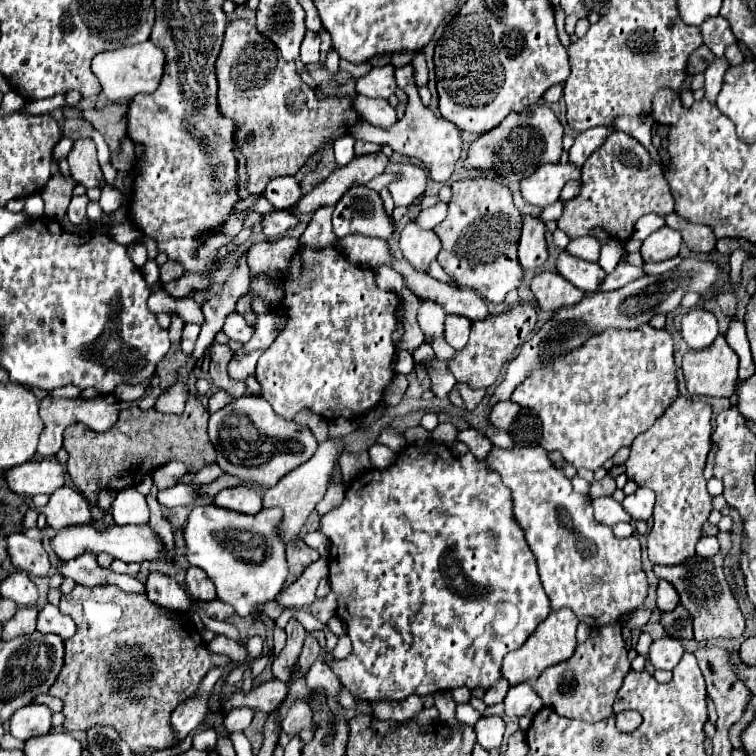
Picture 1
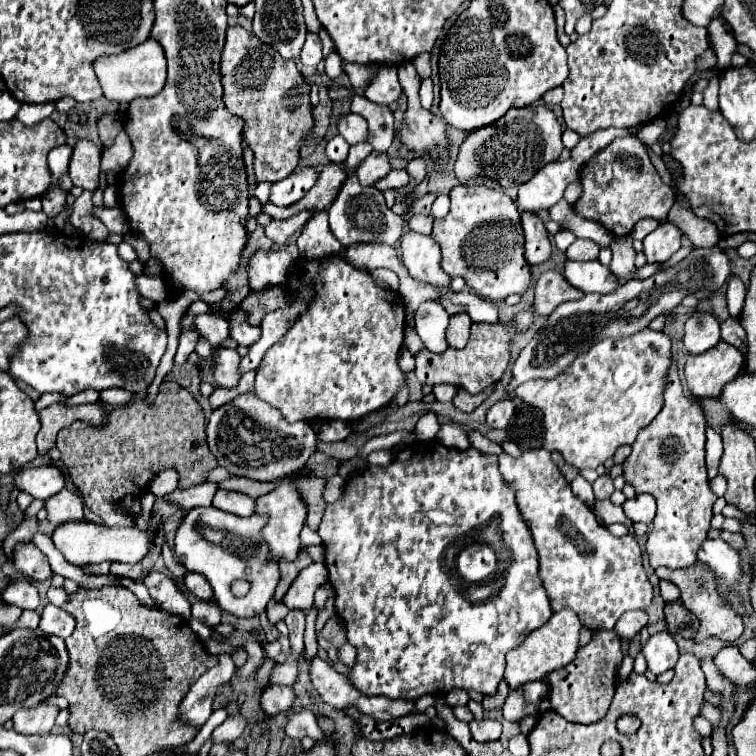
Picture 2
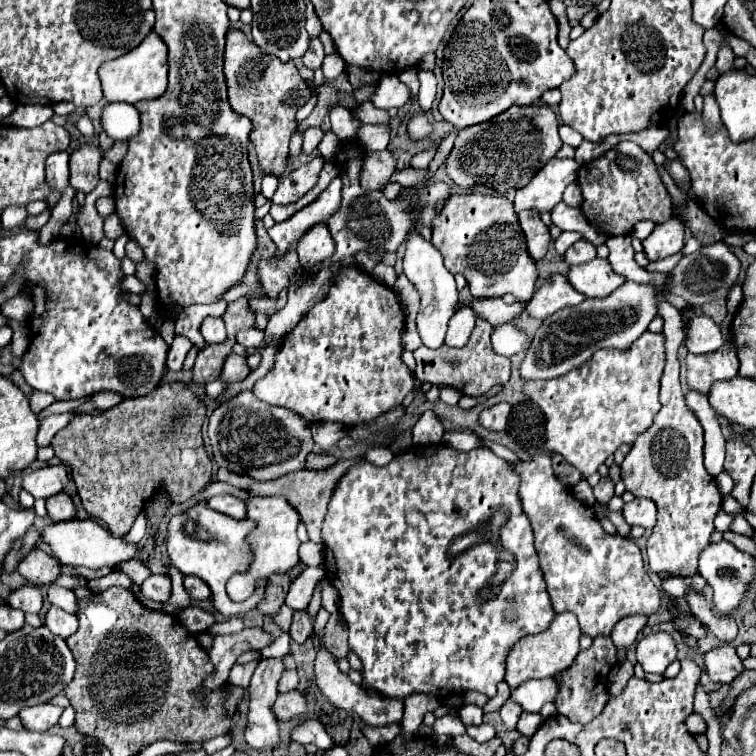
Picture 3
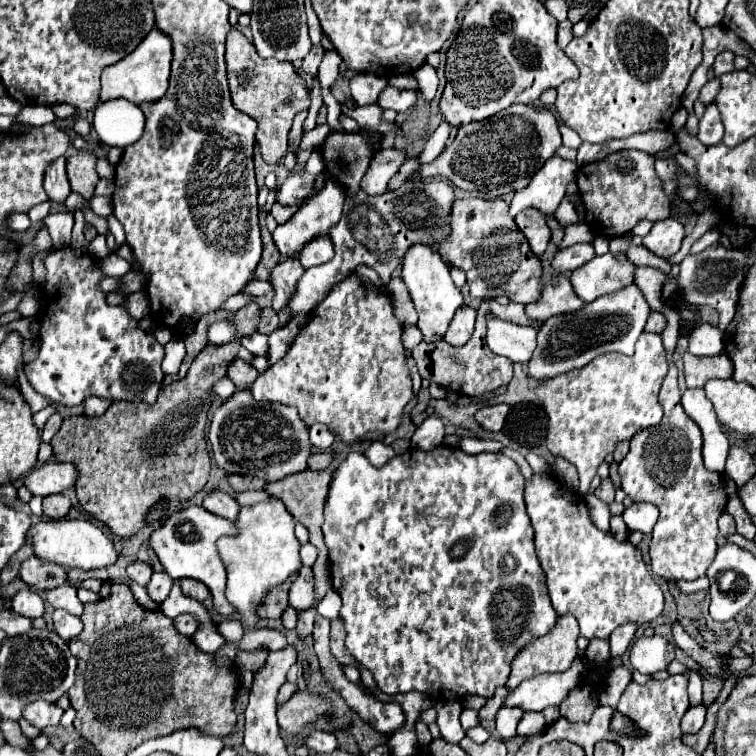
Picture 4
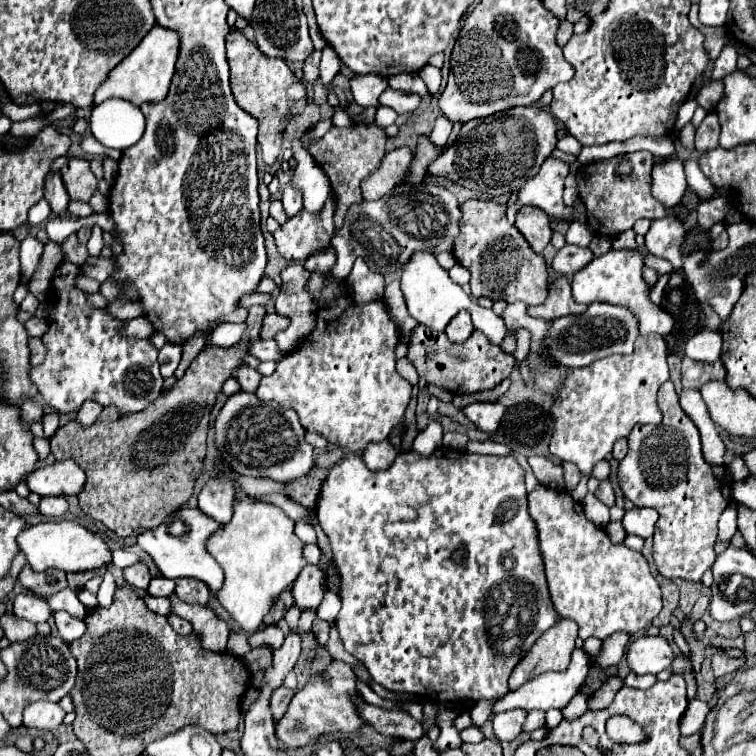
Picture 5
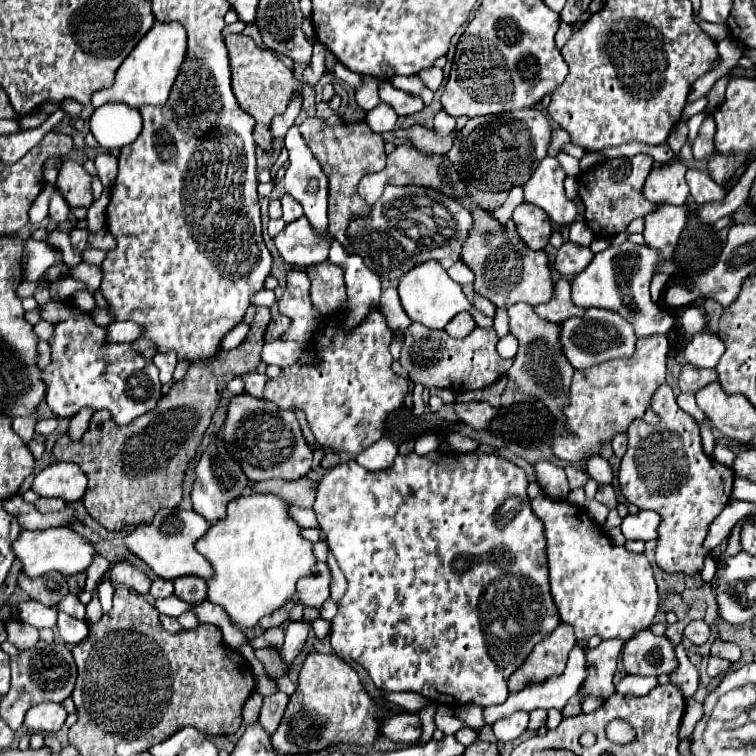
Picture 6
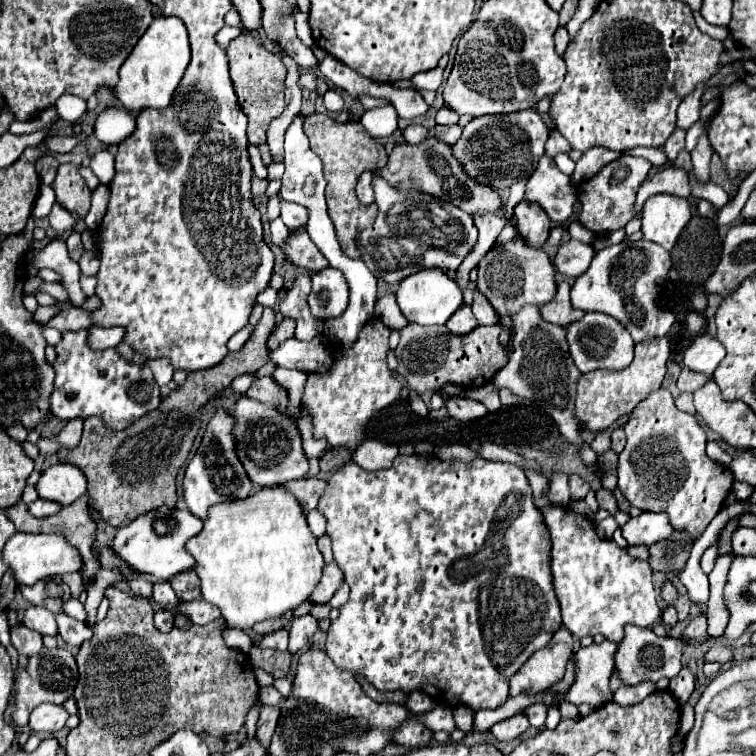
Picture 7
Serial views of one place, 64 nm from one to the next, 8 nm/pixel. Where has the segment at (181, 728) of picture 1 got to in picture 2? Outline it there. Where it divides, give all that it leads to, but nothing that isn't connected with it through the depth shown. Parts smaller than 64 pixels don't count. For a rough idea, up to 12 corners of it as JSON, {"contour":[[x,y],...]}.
{"contour":[[232,656],[202,674],[182,700],[180,718],[202,728],[212,700],[234,674]]}

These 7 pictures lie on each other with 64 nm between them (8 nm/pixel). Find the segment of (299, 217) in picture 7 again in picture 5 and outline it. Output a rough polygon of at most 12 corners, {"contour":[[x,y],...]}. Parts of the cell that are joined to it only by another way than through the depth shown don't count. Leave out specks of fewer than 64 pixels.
{"contour":[[292,184],[282,188],[282,204],[288,216],[302,210],[300,192]]}

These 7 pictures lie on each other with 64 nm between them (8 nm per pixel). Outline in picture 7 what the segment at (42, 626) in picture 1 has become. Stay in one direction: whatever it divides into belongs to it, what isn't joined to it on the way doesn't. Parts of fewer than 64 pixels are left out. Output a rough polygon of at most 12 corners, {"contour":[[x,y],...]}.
{"contour":[[56,616],[58,634],[68,646],[92,638],[86,622]]}

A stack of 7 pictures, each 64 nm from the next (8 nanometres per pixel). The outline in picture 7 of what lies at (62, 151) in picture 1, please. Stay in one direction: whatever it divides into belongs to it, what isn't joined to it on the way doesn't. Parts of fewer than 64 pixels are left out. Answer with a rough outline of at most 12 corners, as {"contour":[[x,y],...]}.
{"contour":[[54,204],[48,220],[58,236],[74,228],[66,208]]}

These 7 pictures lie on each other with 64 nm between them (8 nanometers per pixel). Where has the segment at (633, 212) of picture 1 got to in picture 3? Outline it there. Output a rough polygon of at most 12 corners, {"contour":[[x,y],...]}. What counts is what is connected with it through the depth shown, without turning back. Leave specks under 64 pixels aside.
{"contour":[[620,142],[584,164],[582,212],[606,236],[672,216],[650,154]]}

